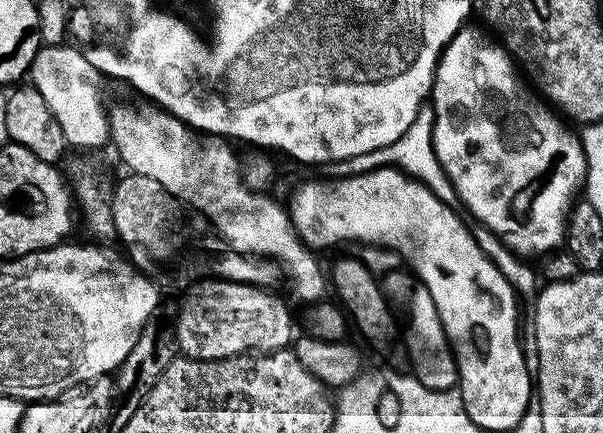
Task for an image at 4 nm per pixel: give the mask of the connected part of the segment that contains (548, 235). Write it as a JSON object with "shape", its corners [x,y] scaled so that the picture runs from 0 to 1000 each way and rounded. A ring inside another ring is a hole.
{"shape":[[[771,55],[745,92],[745,102],[735,113],[735,127],[728,134],[728,145],[721,159],[721,192],[715,196],[715,222],[711,242],[721,252],[721,293],[718,296],[718,328],[728,376],[738,388],[748,423],[755,427],[755,441],[761,446],[761,464],[771,478],[781,483],[781,494],[789,503],[796,524],[806,524],[841,568],[842,577],[859,591],[871,587],[907,587],[912,577],[920,577],[935,566],[940,547],[940,508],[950,483],[950,469],[955,464],[954,446],[968,436],[973,418],[973,363],[967,349],[967,330],[962,312],[945,300],[932,270],[920,273],[922,256],[912,242],[902,240],[879,206],[861,192],[864,182],[862,164],[857,159],[857,145],[833,104],[806,67],[793,69],[783,55]]]}

